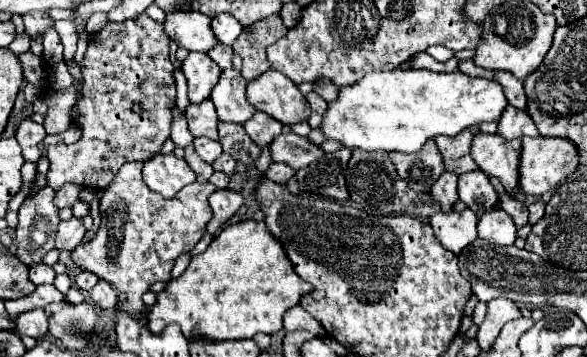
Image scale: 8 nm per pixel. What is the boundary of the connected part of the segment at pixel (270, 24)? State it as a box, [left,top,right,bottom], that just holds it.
[234,17,288,81]

